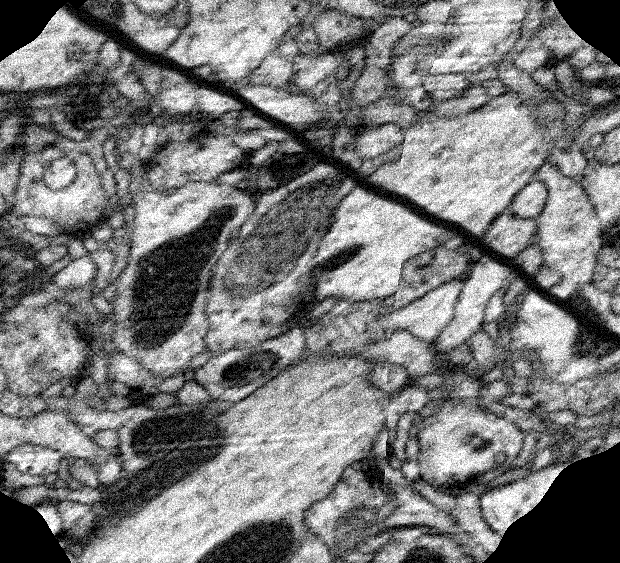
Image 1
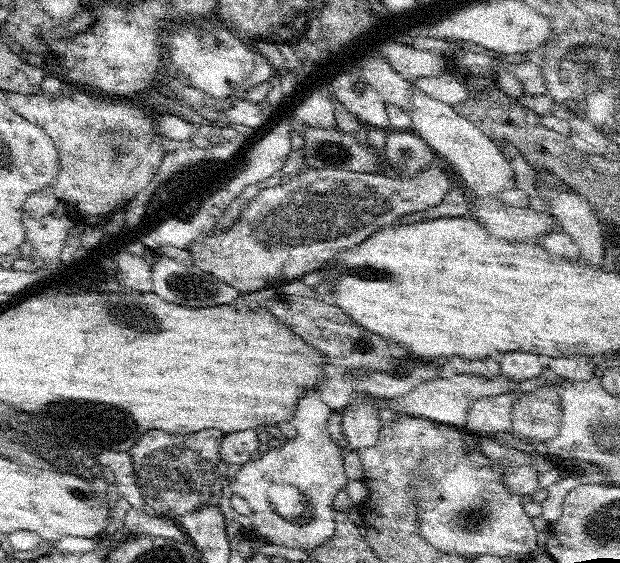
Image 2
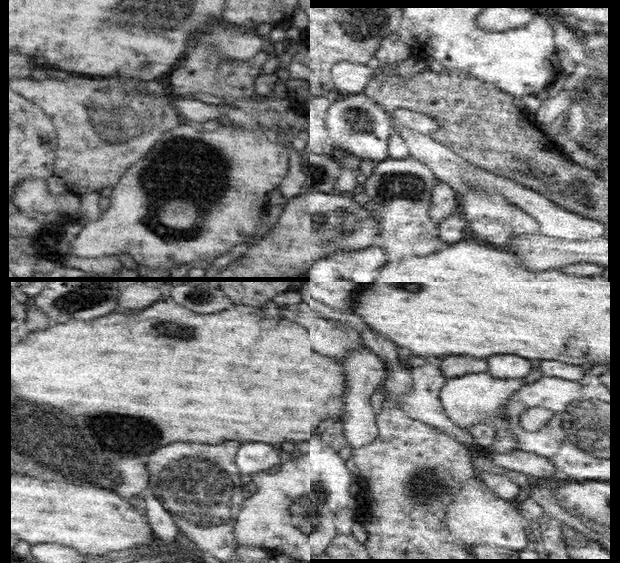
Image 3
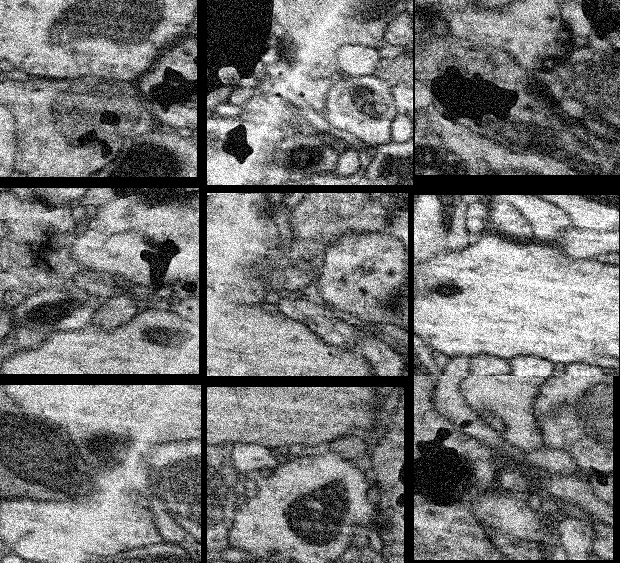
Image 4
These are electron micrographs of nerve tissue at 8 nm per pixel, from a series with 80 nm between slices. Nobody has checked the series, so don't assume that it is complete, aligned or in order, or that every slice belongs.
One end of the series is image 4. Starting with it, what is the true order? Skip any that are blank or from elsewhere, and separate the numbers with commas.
4, 3, 2, 1

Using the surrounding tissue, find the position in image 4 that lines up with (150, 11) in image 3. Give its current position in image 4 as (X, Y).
(116, 14)

